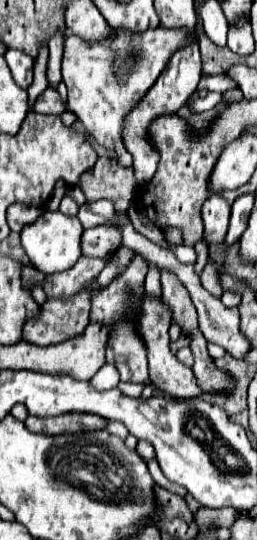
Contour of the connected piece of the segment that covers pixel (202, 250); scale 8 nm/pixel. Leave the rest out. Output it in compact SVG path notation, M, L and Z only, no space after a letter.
M199 240L193 248L197 250L197 256L199 256L199 260L197 260L197 264L195 264L195 270L197 270L197 274L201 274L203 266L207 264L207 258L209 258L209 244L207 244L205 240Z

